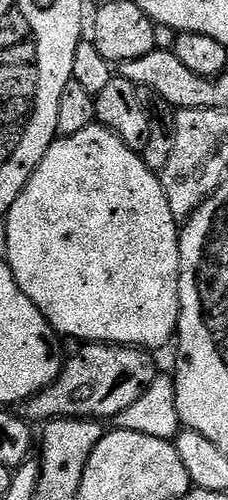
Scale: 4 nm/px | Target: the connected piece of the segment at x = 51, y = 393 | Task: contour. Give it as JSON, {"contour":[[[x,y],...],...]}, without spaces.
{"contour":[[[83,344],[71,359],[62,363],[58,378],[39,393],[28,398],[25,403],[26,417],[32,423],[42,424],[52,418],[94,418],[96,420],[114,420],[118,414],[125,412],[153,384],[157,376],[155,362],[148,351],[134,346],[116,346],[114,344]]]}

